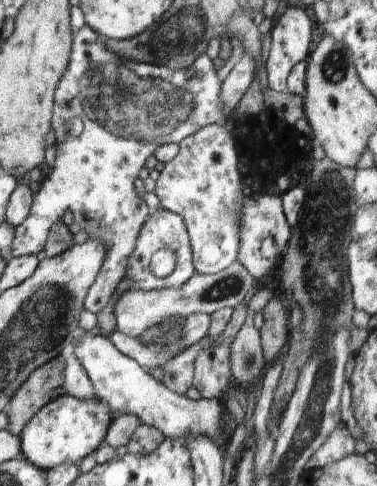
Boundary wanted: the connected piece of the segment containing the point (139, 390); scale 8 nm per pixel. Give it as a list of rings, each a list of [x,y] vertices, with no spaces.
[[[86,332],[82,336],[78,335],[76,340],[74,355],[86,370],[97,399],[108,404],[112,416],[122,412],[132,414],[144,425],[158,428],[165,438],[176,438],[185,442],[186,438],[196,434],[208,436],[217,445],[223,443],[223,400],[208,400],[203,397],[200,400],[190,400],[185,395],[172,392],[168,386],[142,369],[136,360],[121,354],[106,336],[94,336],[91,332]]]

